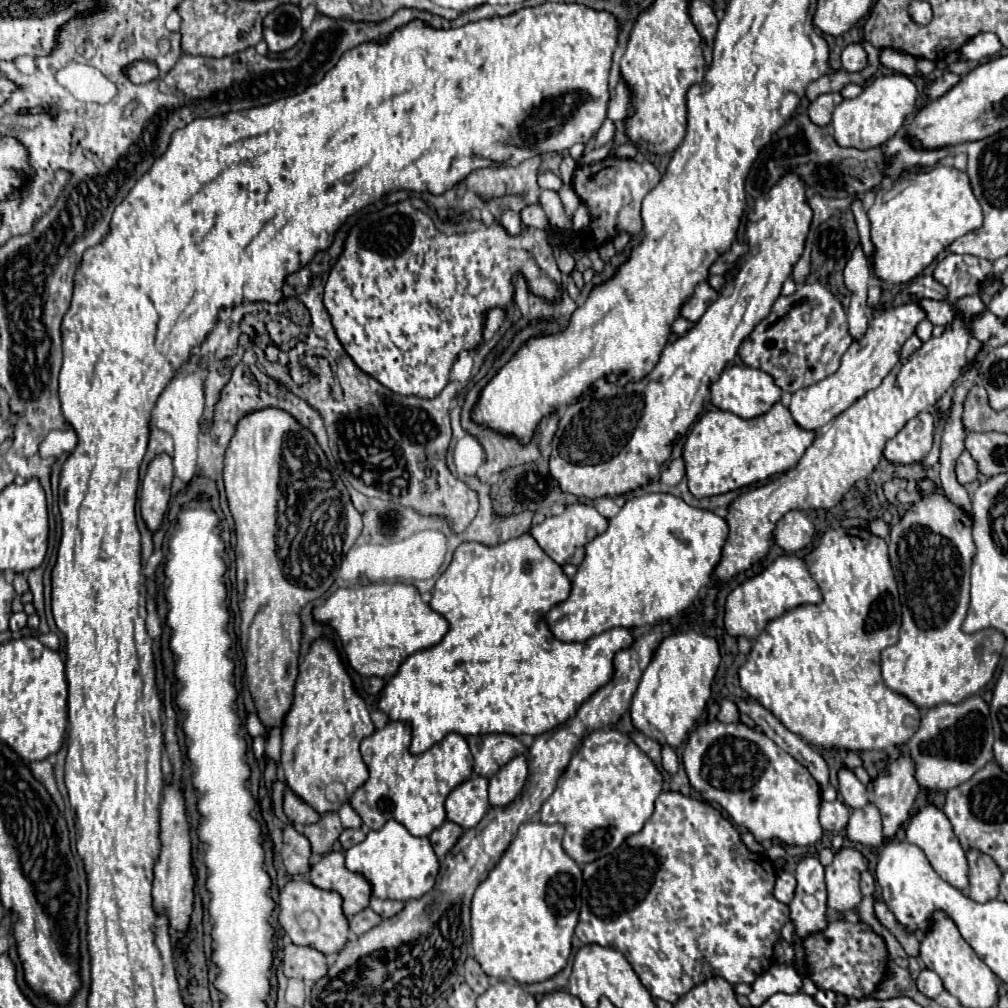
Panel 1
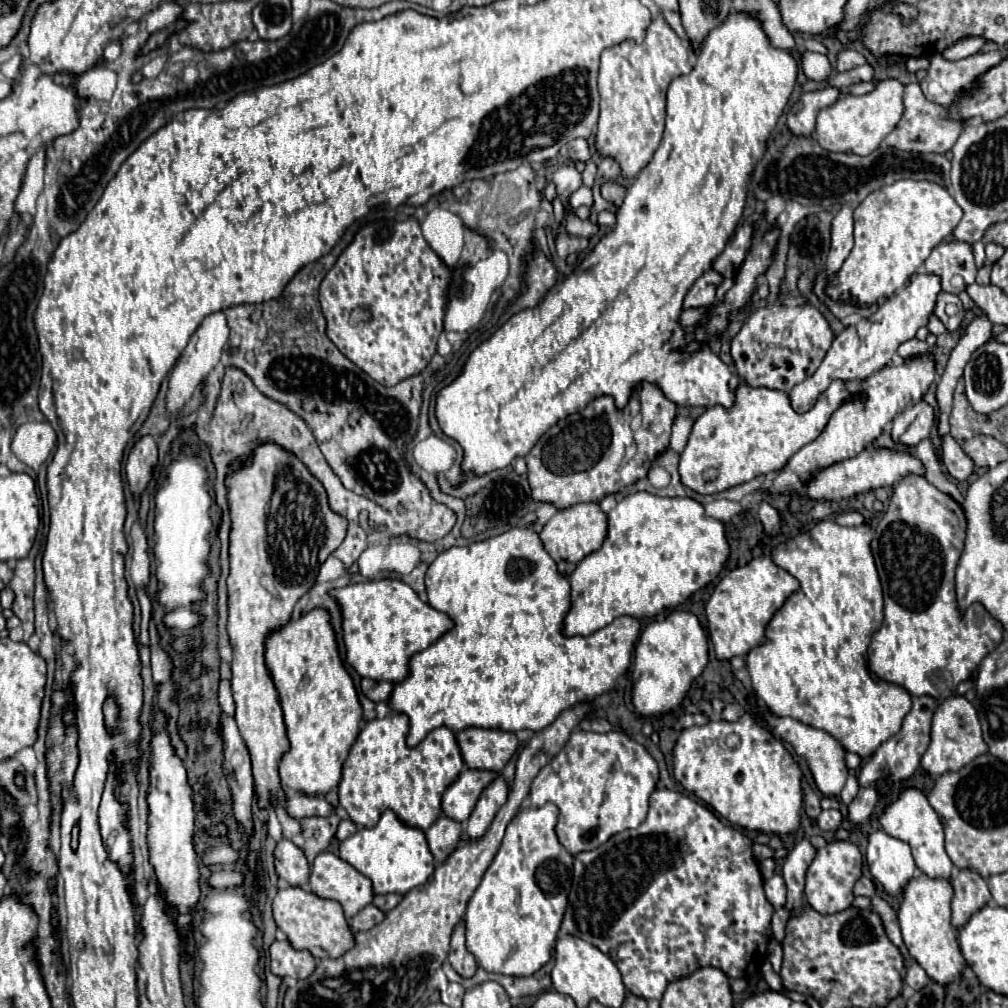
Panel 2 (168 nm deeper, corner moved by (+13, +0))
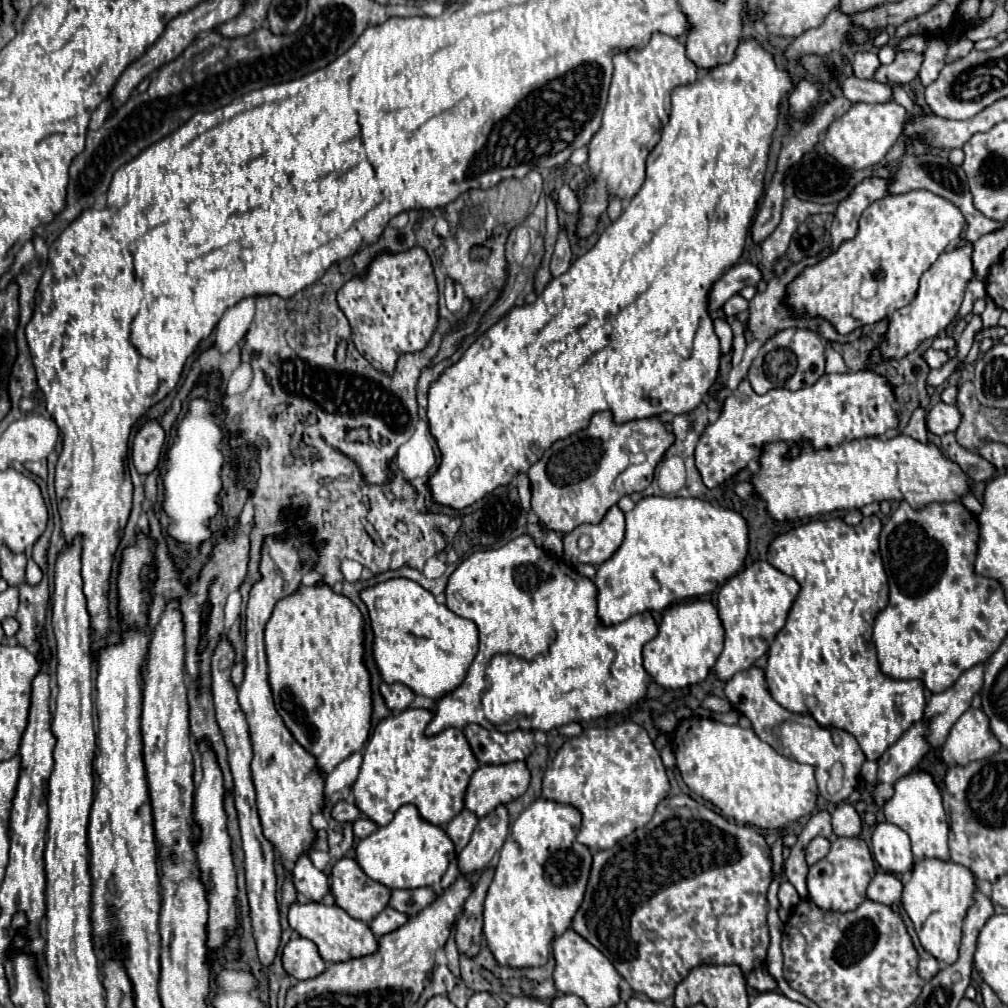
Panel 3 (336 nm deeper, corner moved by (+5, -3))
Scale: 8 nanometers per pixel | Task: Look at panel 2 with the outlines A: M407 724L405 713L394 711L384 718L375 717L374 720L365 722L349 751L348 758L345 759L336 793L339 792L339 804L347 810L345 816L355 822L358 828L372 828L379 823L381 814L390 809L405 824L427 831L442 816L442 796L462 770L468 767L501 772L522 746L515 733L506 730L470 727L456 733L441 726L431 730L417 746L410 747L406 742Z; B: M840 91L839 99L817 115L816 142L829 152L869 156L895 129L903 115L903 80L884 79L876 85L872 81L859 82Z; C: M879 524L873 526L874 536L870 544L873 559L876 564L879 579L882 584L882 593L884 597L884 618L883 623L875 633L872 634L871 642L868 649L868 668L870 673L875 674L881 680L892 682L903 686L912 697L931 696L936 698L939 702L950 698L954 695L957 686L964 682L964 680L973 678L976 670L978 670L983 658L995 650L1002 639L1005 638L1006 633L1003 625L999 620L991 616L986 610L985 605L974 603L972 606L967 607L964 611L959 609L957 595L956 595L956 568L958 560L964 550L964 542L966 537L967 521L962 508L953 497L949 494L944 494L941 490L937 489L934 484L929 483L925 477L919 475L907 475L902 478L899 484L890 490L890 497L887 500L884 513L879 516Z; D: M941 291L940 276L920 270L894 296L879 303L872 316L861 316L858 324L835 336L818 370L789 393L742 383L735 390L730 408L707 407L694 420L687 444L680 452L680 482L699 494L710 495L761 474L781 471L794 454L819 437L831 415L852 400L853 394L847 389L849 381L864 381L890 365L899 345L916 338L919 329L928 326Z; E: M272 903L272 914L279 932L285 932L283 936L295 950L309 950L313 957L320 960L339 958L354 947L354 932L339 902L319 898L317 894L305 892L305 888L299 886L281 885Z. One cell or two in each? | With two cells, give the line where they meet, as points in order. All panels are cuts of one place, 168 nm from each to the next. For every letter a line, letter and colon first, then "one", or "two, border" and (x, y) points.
A: two, border (456, 733), (455, 740), (466, 766)
B: two, border (875, 85), (868, 93), (842, 95)
C: one
D: two, border (847, 382), (835, 379), (814, 403), (802, 412), (791, 406), (788, 393)
E: one

